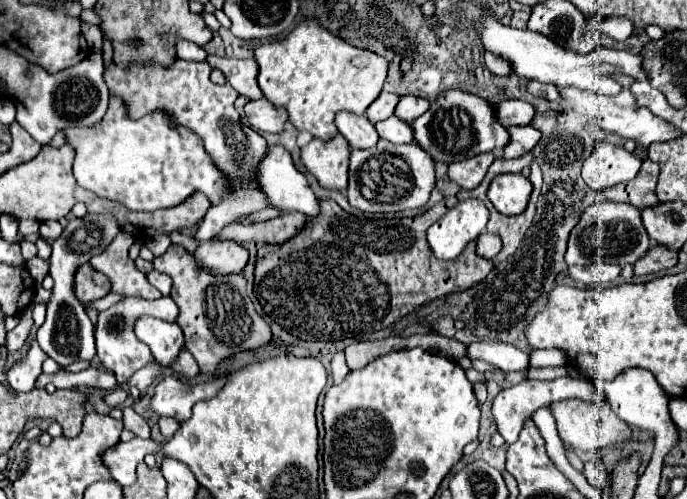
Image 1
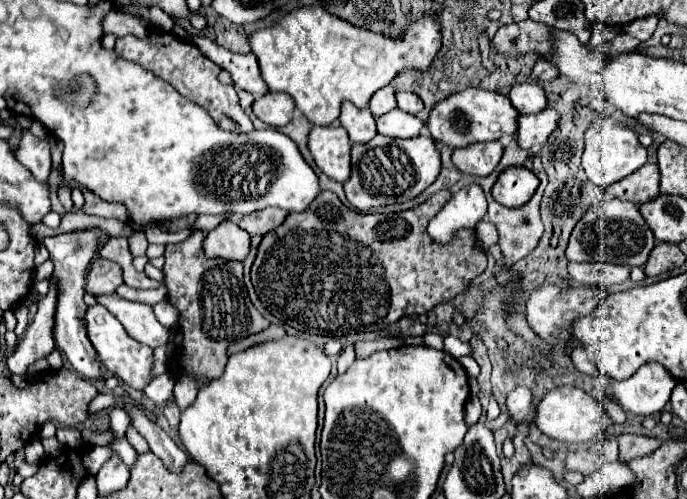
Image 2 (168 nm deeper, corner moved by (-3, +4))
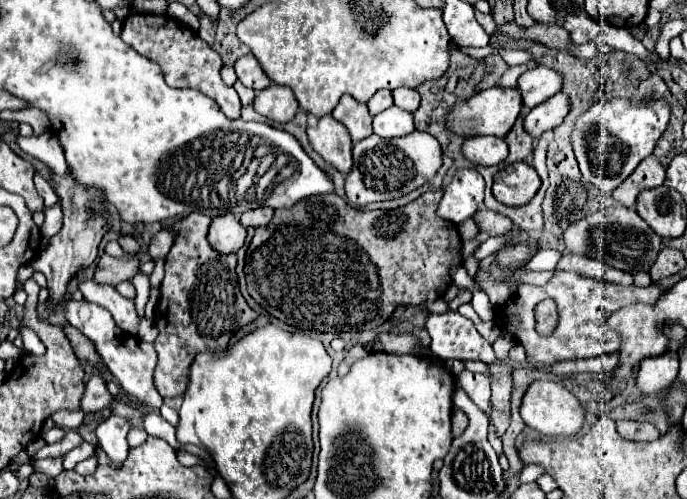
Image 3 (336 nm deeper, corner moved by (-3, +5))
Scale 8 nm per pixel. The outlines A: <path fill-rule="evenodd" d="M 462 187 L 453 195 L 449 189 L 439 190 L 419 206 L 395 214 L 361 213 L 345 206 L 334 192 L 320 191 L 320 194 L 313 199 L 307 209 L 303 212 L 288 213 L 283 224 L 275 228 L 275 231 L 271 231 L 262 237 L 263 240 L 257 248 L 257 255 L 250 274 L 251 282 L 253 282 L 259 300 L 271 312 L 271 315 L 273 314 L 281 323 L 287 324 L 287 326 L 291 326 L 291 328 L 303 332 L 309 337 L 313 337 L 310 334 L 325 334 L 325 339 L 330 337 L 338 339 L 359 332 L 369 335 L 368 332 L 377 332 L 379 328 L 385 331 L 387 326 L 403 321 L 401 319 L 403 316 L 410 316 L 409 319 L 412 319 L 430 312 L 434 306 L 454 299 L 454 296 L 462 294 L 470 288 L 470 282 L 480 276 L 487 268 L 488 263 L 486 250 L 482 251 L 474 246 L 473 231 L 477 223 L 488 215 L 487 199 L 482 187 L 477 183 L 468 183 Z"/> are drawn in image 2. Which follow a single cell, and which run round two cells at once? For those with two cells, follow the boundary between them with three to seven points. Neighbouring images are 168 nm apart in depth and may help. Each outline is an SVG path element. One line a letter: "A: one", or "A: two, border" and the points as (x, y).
A: two, border (452, 195), (428, 222), (426, 231), (432, 239), (446, 243), (460, 229), (472, 230)

